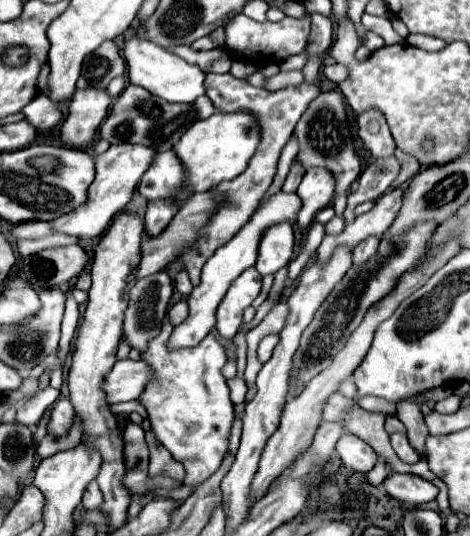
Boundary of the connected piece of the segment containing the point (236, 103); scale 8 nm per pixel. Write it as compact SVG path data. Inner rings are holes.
M208 73L204 79L204 87L206 87L206 95L212 99L214 107L220 111L238 111L238 109L248 109L256 115L256 119L260 121L262 127L262 141L254 153L254 157L250 159L248 167L244 173L240 173L236 179L232 181L224 181L218 185L220 193L226 195L226 201L232 207L226 207L224 213L220 213L220 217L212 219L212 225L204 227L204 233L200 235L198 241L198 249L196 251L188 251L184 253L182 261L186 265L186 271L190 275L192 285L196 287L200 283L200 269L202 265L214 255L214 251L218 247L222 247L224 243L228 243L238 231L240 227L244 227L248 223L248 219L252 217L252 213L258 209L260 205L260 197L264 197L266 189L270 187L274 175L276 175L276 165L280 159L280 153L284 149L284 145L288 143L288 139L292 137L292 131L300 119L300 115L304 113L304 109L308 107L308 103L318 97L320 93L320 83L300 83L296 87L286 87L280 91L268 91L268 89L260 89L250 85L248 81L240 81L234 79L230 73L226 75L218 75L218 73Z

